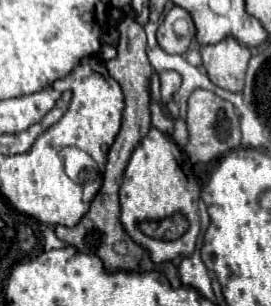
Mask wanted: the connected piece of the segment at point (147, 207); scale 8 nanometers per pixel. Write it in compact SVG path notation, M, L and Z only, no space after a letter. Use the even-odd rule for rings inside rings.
M151 127L149 133L142 138L138 148L132 153L128 168L124 172L124 182L119 190L122 216L120 222L128 236L148 250L151 260L164 263L182 256L192 256L196 246L196 238L200 234L200 220L198 220L198 198L200 198L200 185L196 179L190 161L182 154L180 148L166 136L160 134L156 128ZM150 160L150 164L148 164ZM176 160L176 162L174 162ZM176 212L186 214L190 228L180 240L162 242L144 236L138 230L138 222L142 218L166 218Z

